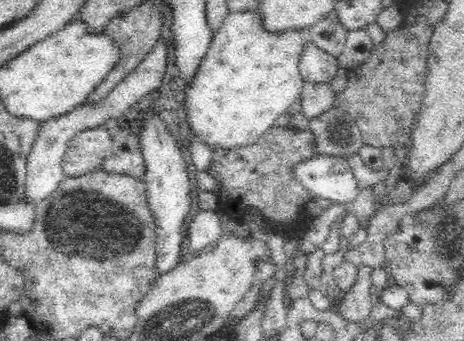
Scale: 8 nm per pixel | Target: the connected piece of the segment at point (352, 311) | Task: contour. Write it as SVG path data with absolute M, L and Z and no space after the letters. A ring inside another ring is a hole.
M356 266L357 277L355 283L345 292L335 309L349 322L363 322L370 317L374 305L371 304L371 286L373 281L373 268L369 266Z

